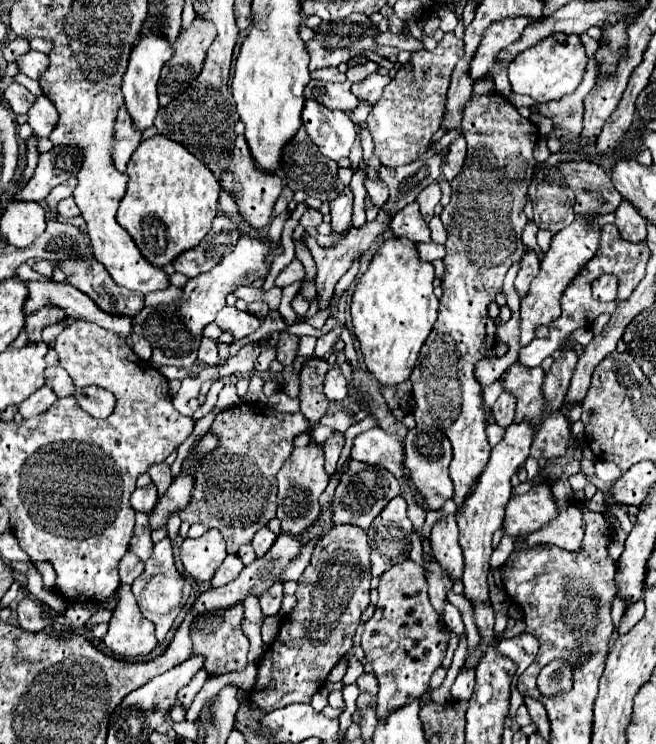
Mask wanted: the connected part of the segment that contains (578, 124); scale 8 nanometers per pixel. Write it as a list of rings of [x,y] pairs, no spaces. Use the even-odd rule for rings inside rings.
[[[586,32],[580,36],[584,48],[586,48],[586,54],[590,56],[588,60],[588,68],[586,68],[586,74],[584,74],[584,80],[582,84],[578,86],[578,90],[570,96],[564,96],[556,102],[548,102],[548,104],[536,104],[536,110],[542,114],[542,116],[548,116],[556,128],[564,128],[564,130],[570,130],[574,136],[564,136],[564,142],[570,142],[574,144],[576,138],[580,136],[582,132],[582,120],[584,111],[584,99],[590,90],[594,88],[596,84],[596,62],[594,62],[594,52],[598,50],[598,42],[594,38],[590,38]]]

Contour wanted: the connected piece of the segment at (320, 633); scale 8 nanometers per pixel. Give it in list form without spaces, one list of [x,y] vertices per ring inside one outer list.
[[[340,524],[340,526],[334,526],[328,534],[324,534],[318,540],[312,552],[312,560],[298,580],[298,590],[296,590],[298,604],[292,610],[292,614],[288,614],[284,622],[280,624],[276,642],[261,658],[265,660],[261,660],[261,663],[257,665],[258,680],[250,692],[250,700],[254,706],[260,706],[264,712],[272,712],[276,708],[282,708],[294,702],[310,702],[310,696],[324,686],[330,670],[352,648],[352,636],[356,632],[360,616],[370,606],[370,598],[368,598],[370,578],[372,578],[370,576],[370,546],[368,546],[364,528],[354,528],[352,524]]]

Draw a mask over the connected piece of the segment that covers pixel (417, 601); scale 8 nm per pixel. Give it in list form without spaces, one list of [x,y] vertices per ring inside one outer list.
[[[412,558],[394,564],[382,574],[378,594],[376,612],[364,626],[362,648],[380,684],[376,714],[386,718],[392,710],[416,700],[428,690],[430,676],[446,654],[448,634],[444,634],[438,614],[428,600],[428,588],[422,588],[422,566]]]

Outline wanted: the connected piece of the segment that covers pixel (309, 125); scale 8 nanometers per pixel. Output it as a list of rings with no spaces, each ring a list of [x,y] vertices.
[[[306,100],[302,124],[308,132],[308,138],[324,156],[332,158],[334,162],[348,158],[356,140],[356,130],[344,112],[328,110],[322,104],[316,104],[316,100]]]

